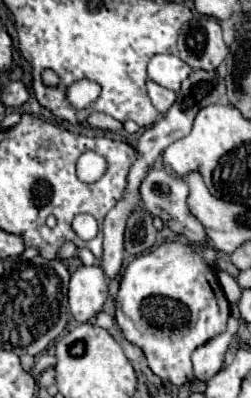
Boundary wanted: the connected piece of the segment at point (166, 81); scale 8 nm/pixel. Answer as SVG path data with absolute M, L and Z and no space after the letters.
M154 55L148 63L148 79L174 93L180 91L182 81L190 75L190 67L178 55Z

